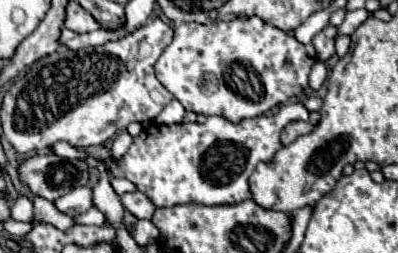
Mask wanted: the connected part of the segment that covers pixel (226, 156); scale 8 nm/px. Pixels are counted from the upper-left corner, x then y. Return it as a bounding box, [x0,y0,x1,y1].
[118,102,308,208]

